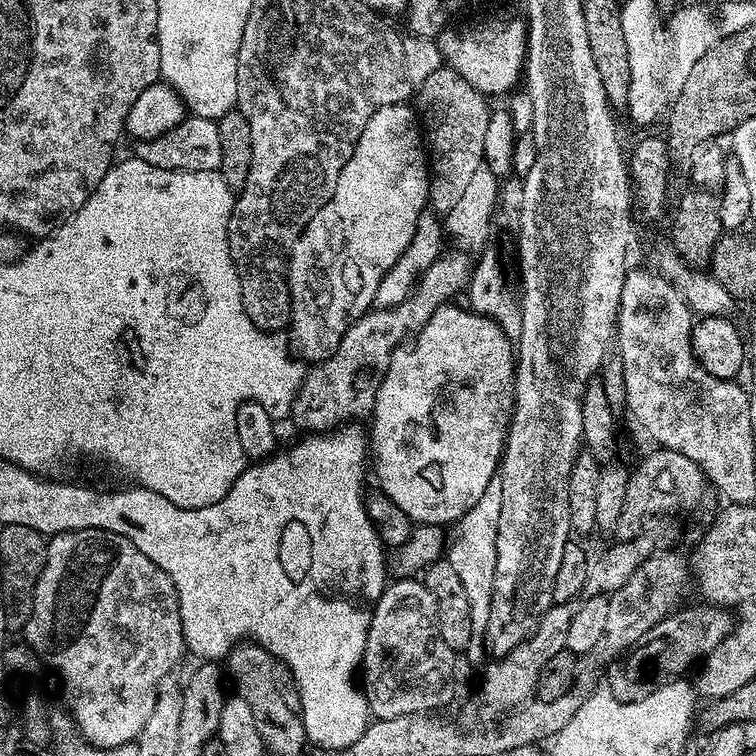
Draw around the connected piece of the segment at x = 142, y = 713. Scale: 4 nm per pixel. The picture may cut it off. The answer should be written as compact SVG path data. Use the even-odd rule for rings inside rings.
M97 528L78 530L77 532L62 532L48 540L48 557L44 563L42 574L34 590L34 610L26 622L22 633L23 643L27 644L41 661L45 660L54 671L60 675L60 684L64 687L64 700L67 711L80 735L94 746L109 748L122 746L138 740L140 731L153 713L155 696L159 692L159 684L173 670L180 652L185 651L184 635L182 634L182 618L178 610L178 594L174 582L157 564L150 562L138 546L131 544L125 536L113 532L103 532Z

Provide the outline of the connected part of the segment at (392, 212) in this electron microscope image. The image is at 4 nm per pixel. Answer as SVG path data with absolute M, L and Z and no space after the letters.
M407 103L382 106L382 110L378 110L370 122L366 122L366 130L362 130L350 162L342 166L342 174L338 174L338 186L334 186L330 202L326 202L326 206L322 206L322 210L310 218L288 253L288 289L292 313L286 335L291 351L301 361L319 362L330 358L349 326L373 307L378 282L382 282L390 266L394 266L406 246L410 246L418 218L425 215L429 207L428 181L429 157L422 139L417 109Z

